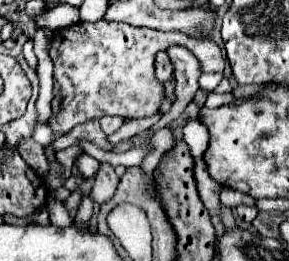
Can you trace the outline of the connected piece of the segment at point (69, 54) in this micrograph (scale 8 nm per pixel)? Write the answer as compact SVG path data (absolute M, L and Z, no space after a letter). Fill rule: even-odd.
M76 23L54 31L50 57L54 61L54 77L62 91L60 115L50 119L56 133L68 133L78 123L94 117L118 115L124 119L142 119L158 113L164 101L164 85L154 75L154 55L168 43L188 47L200 63L202 73L222 73L224 59L220 47L212 39L194 39L186 33L162 33L154 29L130 27L126 23Z

